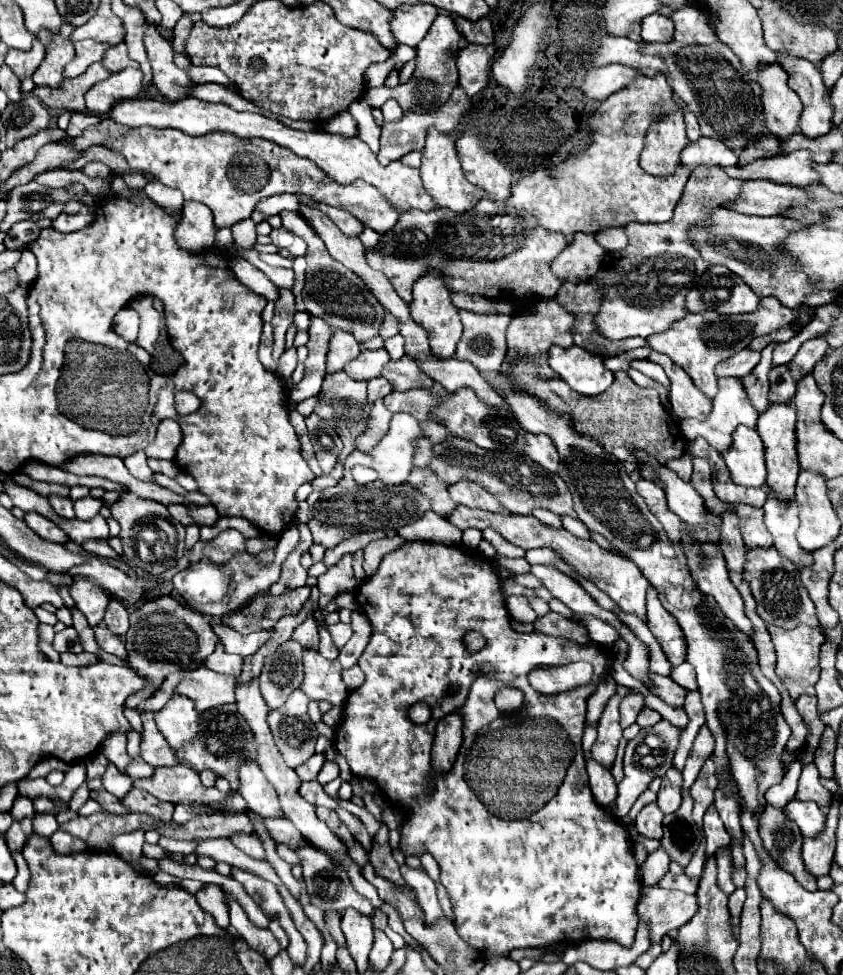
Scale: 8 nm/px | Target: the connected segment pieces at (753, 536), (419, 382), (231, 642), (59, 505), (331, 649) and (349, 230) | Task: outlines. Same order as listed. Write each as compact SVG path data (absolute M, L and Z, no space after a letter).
M739 504L739 506L735 506L735 514L739 516L739 528L741 528L747 548L773 546L773 538L769 536L765 524L761 522L761 508Z
M403 356L401 360L391 360L385 364L381 376L399 392L407 392L414 388L431 389L434 382L417 365L417 362L409 356Z
M211 622L215 634L219 636L221 644L225 646L225 652L229 654L239 654L239 656L249 656L255 654L271 636L271 632L255 632L249 636L241 636L239 632L231 630L229 626L221 624L221 622Z
M49 496L49 502L51 506L55 508L55 512L63 518L75 518L75 512L73 512L73 500L71 498L63 498L63 496Z
M321 626L321 628L319 628L319 636L321 636L319 654L321 654L323 658L327 658L327 660L335 660L335 658L337 658L337 654L339 654L339 650L333 646L333 642L331 642L331 634L327 632L327 628L325 628L325 626Z
M311 202L315 208L319 208L321 212L325 212L347 236L359 236L363 232L363 224L349 212L343 212L343 210L337 210L337 208L331 208L331 206L325 206L325 204L317 204L317 202Z

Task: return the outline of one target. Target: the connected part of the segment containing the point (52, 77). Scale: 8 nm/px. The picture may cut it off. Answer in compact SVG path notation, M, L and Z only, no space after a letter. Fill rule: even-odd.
M64 23L57 34L51 34L49 30L41 28L38 39L47 48L47 54L45 54L41 66L37 68L37 72L33 74L33 80L37 86L55 88L63 82L63 68L75 56L73 42L69 40L74 29L74 26L69 23Z

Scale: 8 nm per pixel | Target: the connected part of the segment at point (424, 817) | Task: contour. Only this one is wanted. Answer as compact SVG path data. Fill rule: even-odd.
M405 542L399 550L387 554L379 566L379 570L367 578L359 588L357 588L357 602L361 612L365 612L365 616L371 622L373 634L369 638L369 644L363 652L363 656L359 658L359 666L365 672L365 684L359 686L357 690L353 690L347 698L347 712L343 712L343 720L341 724L335 726L335 736L333 736L333 746L337 748L337 752L347 760L347 764L351 766L353 774L359 778L369 778L375 780L375 784L379 786L379 790L389 798L391 804L399 806L403 812L407 812L407 820L400 830L399 849L408 856L418 856L428 853L437 860L439 870L441 870L441 884L447 888L449 900L453 904L453 914L455 914L455 928L459 932L459 936L471 946L477 948L483 954L495 954L495 956L509 956L511 950L515 948L539 948L539 946L551 946L551 944L565 944L565 942L581 942L581 940L615 940L623 946L633 944L635 940L635 932L637 932L637 924L639 924L639 916L637 916L637 902L641 896L641 882L639 882L639 866L633 858L633 850L629 848L629 834L625 830L625 826L615 820L605 808L601 808L593 798L591 798L591 790L589 790L589 782L587 782L587 772L585 772L585 758L583 758L583 750L581 750L581 736L583 736L583 728L585 728L585 712L587 712L587 698L595 692L601 676L605 676L609 672L611 660L613 656L605 656L605 652L601 648L597 648L597 644L591 646L579 646L577 642L565 640L565 638L553 638L541 632L531 632L531 634L519 634L511 628L511 616L505 608L505 596L501 592L501 578L497 574L497 570L493 568L491 560L487 556L483 556L479 550L467 550L467 548L459 548L459 546L447 546L447 544L439 544L439 542ZM467 630L479 630L485 640L487 646L479 652L467 652L465 644L463 644L463 636ZM577 660L589 660L593 664L593 680L587 686L579 686L573 688L569 692L559 692L559 694L537 694L531 690L527 674L531 668L537 666L563 666L569 662L577 662ZM477 676L495 676L497 680L501 680L505 686L515 686L519 690L525 692L525 702L527 708L523 710L523 716L551 716L553 720L557 720L557 724L565 724L565 732L569 732L569 736L573 736L573 744L577 744L577 756L573 756L573 764L569 764L569 768L565 768L565 782L561 784L561 788L557 788L557 796L553 796L553 800L549 800L549 804L545 804L543 800L533 800L533 802L523 802L527 796L527 786L521 784L521 732L517 732L519 726L515 728L499 728L499 730L487 730L483 734L477 736L477 740L465 750L463 754L463 762L461 762L461 754L457 764L453 764L451 772L439 776L439 778L429 778L431 772L431 764L429 764L429 752L431 752L431 744L433 744L433 732L435 732L435 724L439 720L439 716L445 716L447 712L435 714L433 720L429 720L427 724L413 724L407 718L407 708L411 704L415 704L417 694L461 694L461 700L467 698L465 692L469 690L469 686L473 684L473 680Z

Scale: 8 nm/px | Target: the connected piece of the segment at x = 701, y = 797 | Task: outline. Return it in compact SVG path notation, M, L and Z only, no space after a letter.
M709 758L705 762L705 768L701 768L695 784L689 790L691 796L695 798L695 808L692 810L692 816L699 828L703 828L703 814L705 814L705 810L715 800L717 786L719 786L719 782L717 782L717 776L715 776L715 764Z

